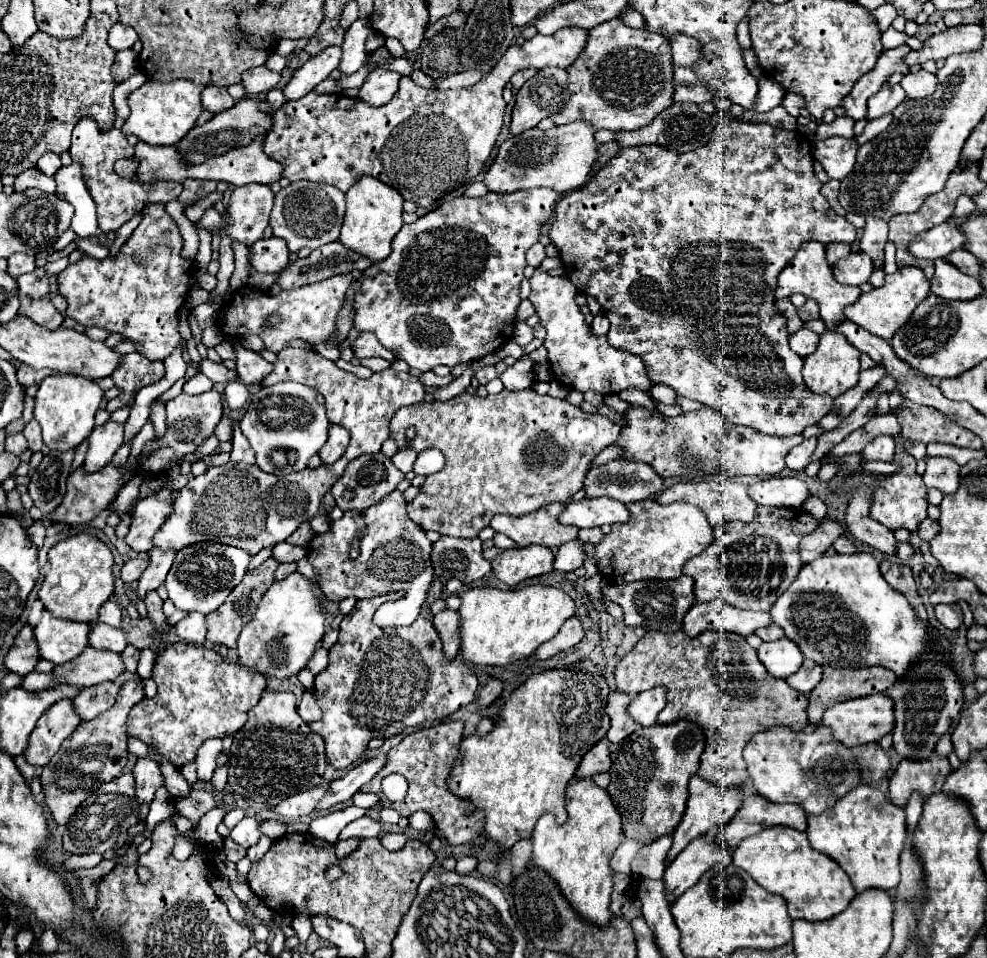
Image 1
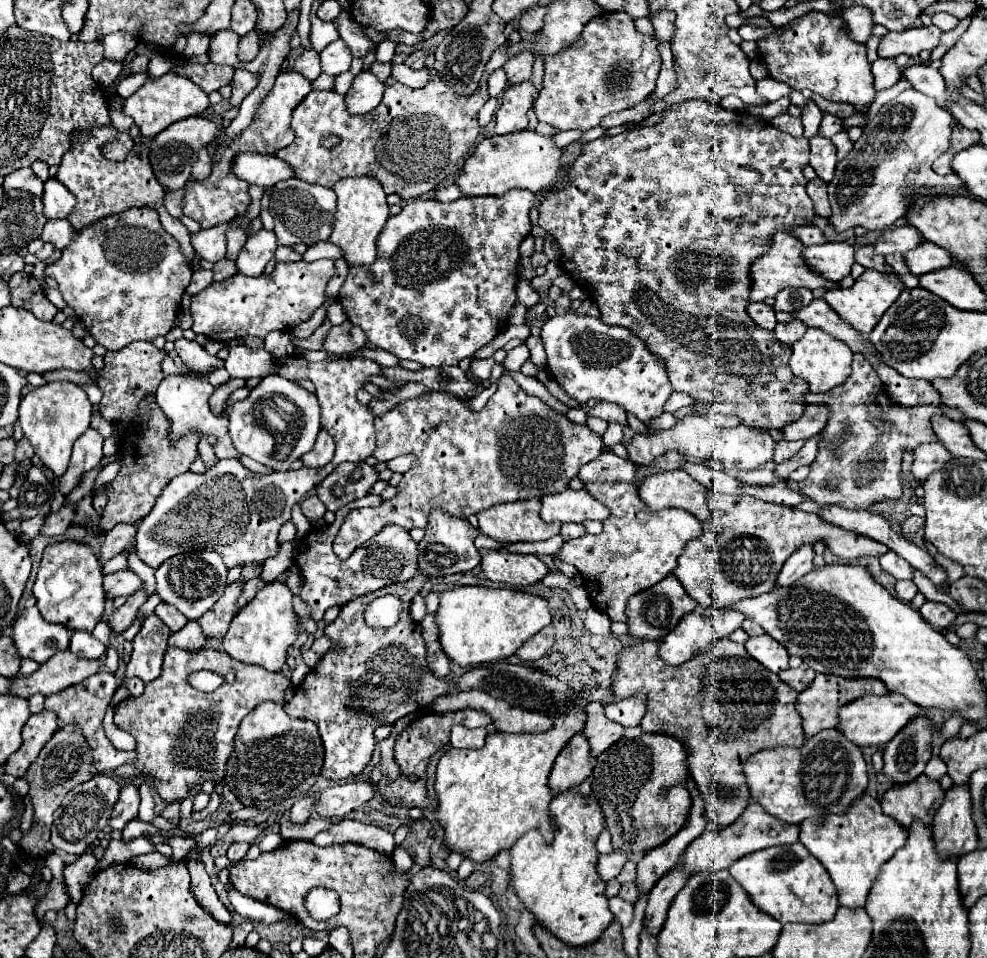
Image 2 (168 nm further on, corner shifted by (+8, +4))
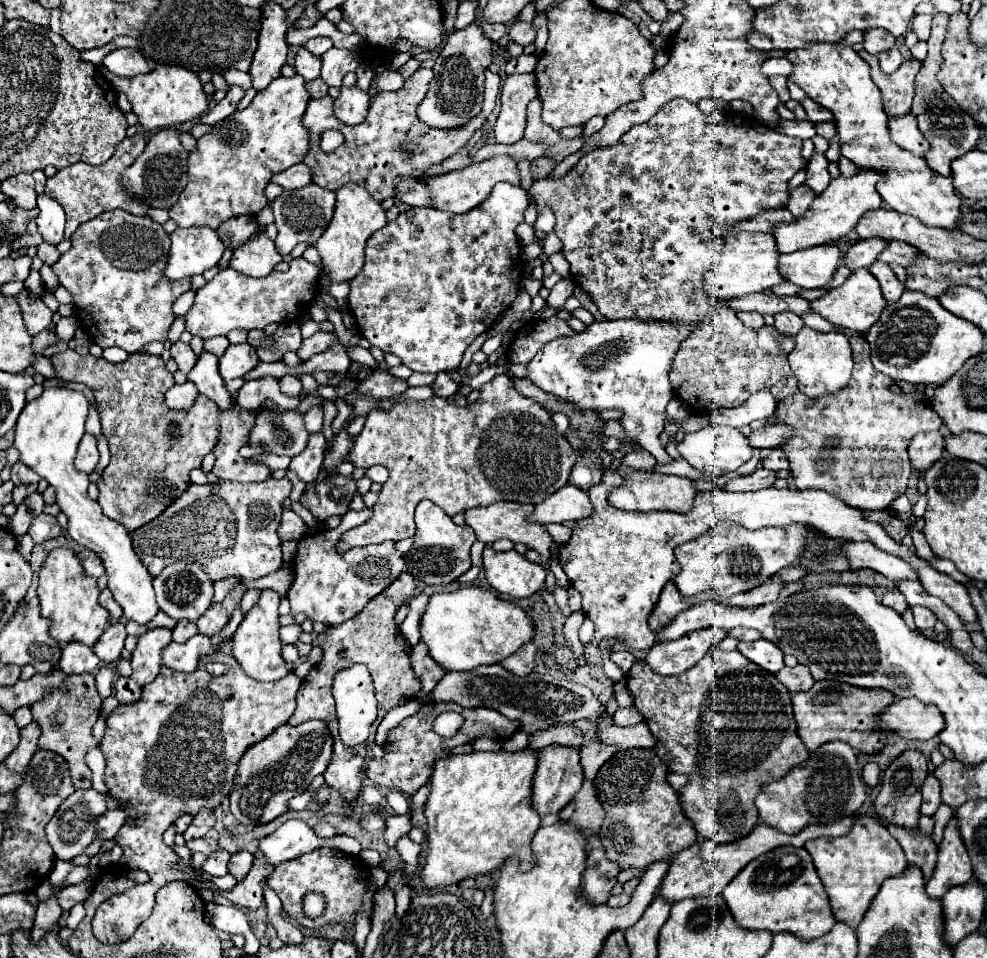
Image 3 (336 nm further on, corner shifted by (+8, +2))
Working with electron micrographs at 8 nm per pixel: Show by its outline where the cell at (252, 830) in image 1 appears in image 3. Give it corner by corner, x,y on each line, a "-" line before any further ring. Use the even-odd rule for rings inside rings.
237,851
237,853
233,853
231,859
229,859
229,873
231,873
237,881
241,881
241,879
249,873
251,863
253,863
253,855
251,855
249,851

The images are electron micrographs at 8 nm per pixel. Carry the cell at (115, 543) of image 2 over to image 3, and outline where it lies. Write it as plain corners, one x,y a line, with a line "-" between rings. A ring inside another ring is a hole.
87,553
85,555
85,559
83,559
83,569
91,575
91,577
101,577
103,573
105,573
105,569
103,569
103,561
101,561
101,557
97,555
97,553

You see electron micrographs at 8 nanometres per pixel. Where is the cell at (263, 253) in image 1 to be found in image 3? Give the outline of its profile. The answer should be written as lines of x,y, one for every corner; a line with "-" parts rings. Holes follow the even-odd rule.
259,229
257,237
249,239
245,245
235,249
229,265
249,277
267,277
281,259
283,257
277,253
265,229

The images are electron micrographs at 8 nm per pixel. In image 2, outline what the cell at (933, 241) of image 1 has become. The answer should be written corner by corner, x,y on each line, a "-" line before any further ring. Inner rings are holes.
903,225
903,227
883,231
883,235
877,237
873,247
875,247
875,253
889,255
889,253
907,253
921,243
923,243
923,235
915,227

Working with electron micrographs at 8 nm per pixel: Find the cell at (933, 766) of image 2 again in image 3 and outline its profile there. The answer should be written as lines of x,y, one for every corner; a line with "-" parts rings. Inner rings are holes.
933,773
927,775
925,783
923,783
923,805
921,805
921,813
923,815
933,815
937,811
941,803
941,783
937,777
933,777

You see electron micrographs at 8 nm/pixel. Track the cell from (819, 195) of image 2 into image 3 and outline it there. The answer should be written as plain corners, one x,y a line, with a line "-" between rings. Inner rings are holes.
799,185
791,191
791,205
789,205
789,211
795,215
795,217
801,217
805,215
805,211
809,209
809,205
813,203
817,195
807,187
807,185

